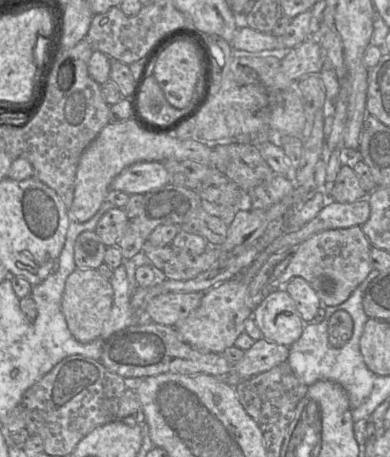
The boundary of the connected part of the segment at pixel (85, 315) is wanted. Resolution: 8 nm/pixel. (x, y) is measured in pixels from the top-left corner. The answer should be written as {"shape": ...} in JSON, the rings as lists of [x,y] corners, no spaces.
{"shape":[[[76,267],[67,277],[62,297],[62,312],[68,329],[80,343],[89,343],[100,336],[110,315],[112,303],[113,288],[110,280],[103,277],[97,269]]]}

